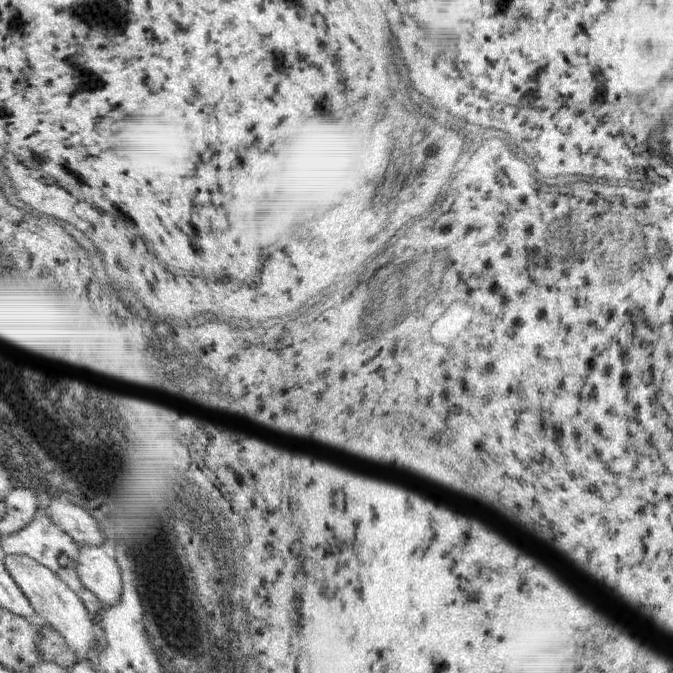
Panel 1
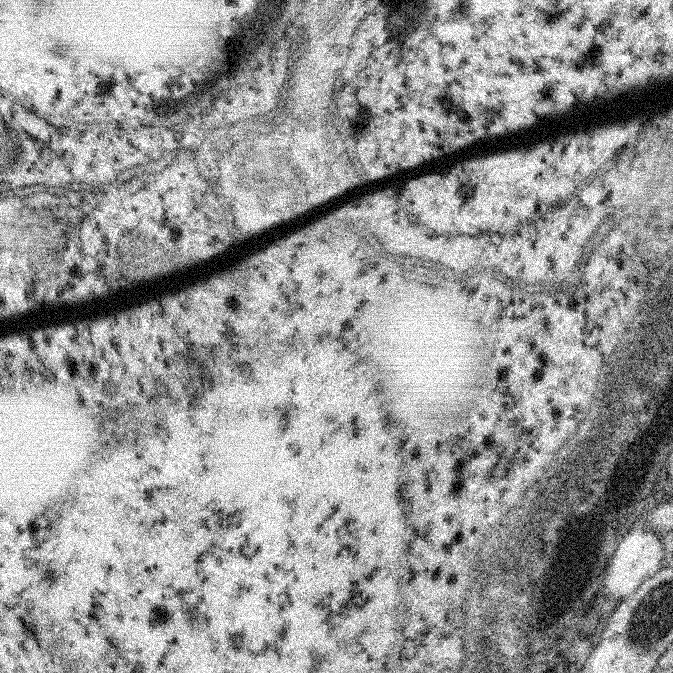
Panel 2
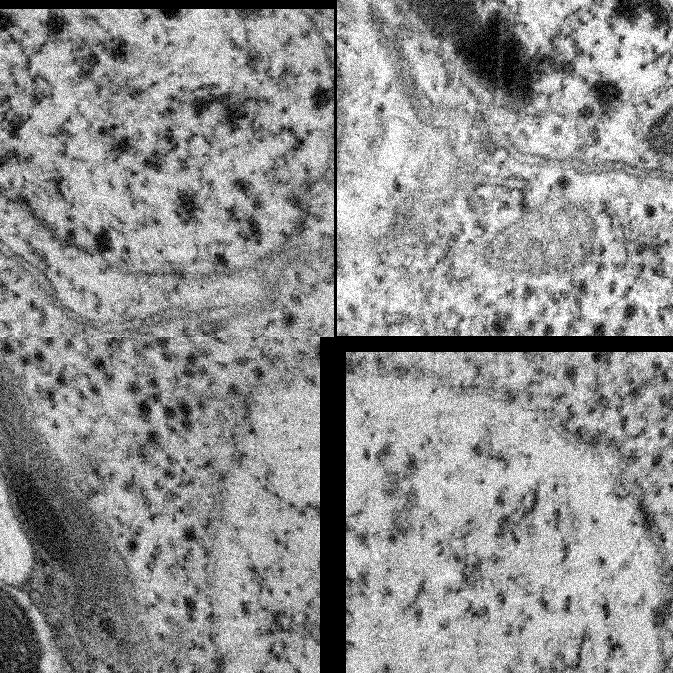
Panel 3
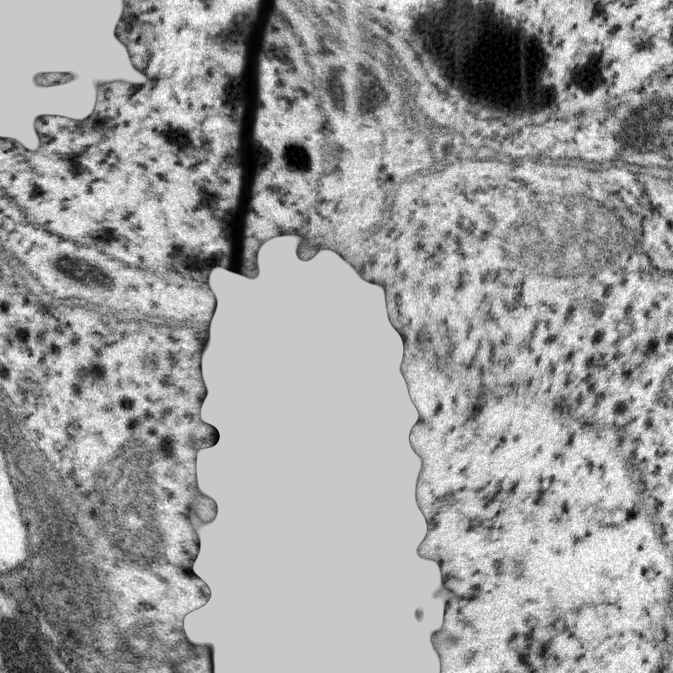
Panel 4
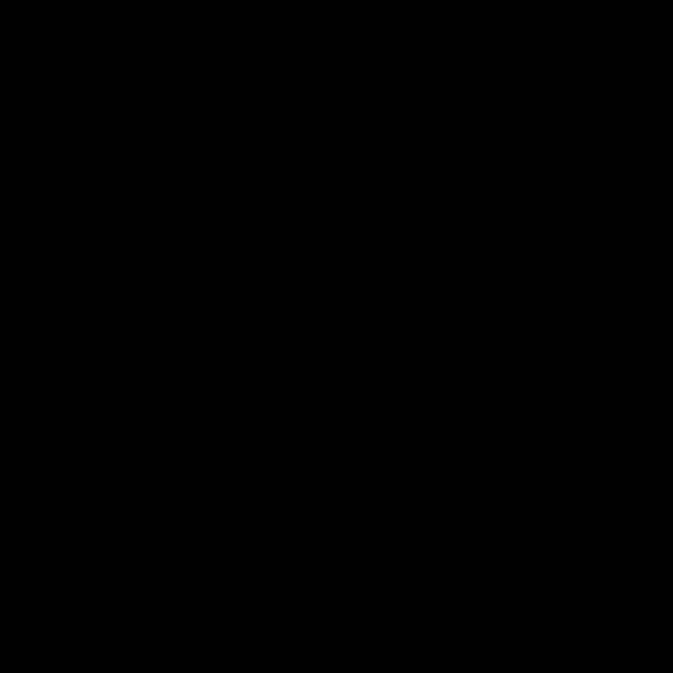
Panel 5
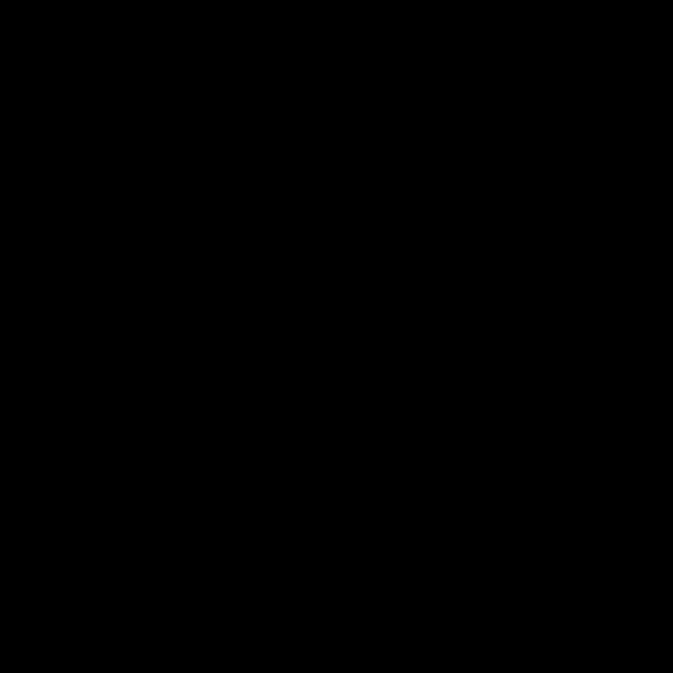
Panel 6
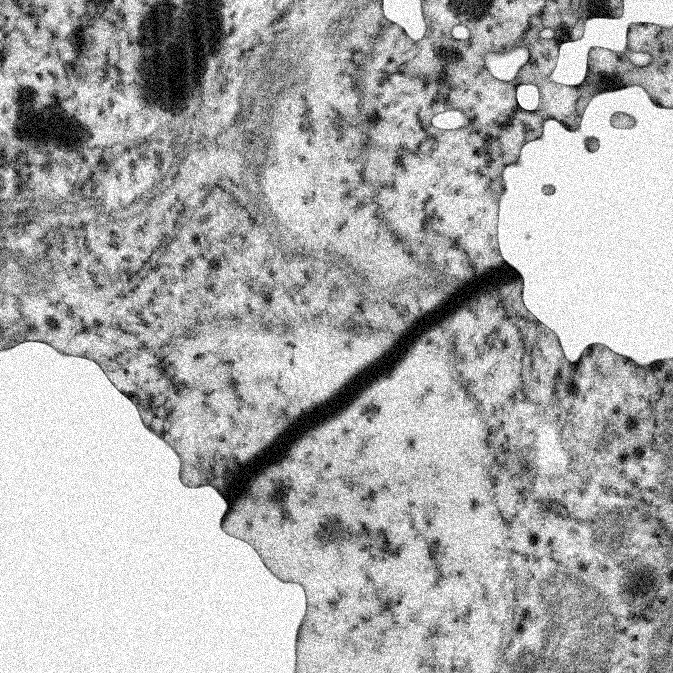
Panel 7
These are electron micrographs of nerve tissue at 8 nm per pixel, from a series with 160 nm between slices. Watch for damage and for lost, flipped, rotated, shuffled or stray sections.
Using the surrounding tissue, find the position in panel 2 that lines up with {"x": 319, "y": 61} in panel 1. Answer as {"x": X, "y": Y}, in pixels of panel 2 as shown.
{"x": 365, "y": 57}

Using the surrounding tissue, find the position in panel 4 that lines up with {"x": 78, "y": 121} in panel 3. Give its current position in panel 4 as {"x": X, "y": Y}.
{"x": 104, "y": 128}

